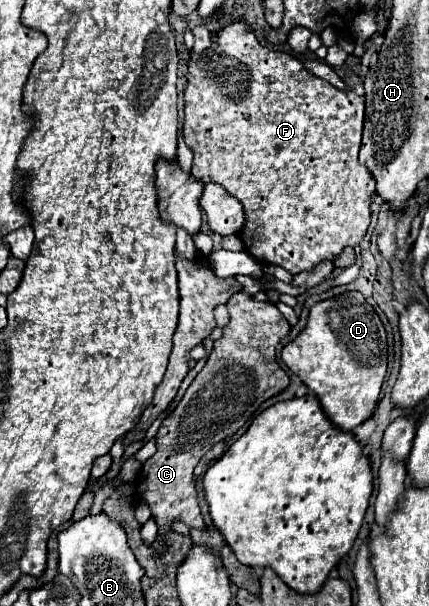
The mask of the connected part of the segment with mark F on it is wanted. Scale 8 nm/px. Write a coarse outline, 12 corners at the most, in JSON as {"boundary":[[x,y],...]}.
{"boundary":[[245,22],[191,52],[195,178],[293,274],[357,246],[365,100]]}

